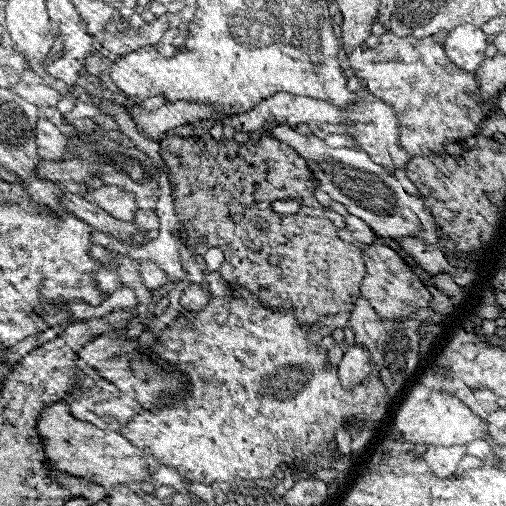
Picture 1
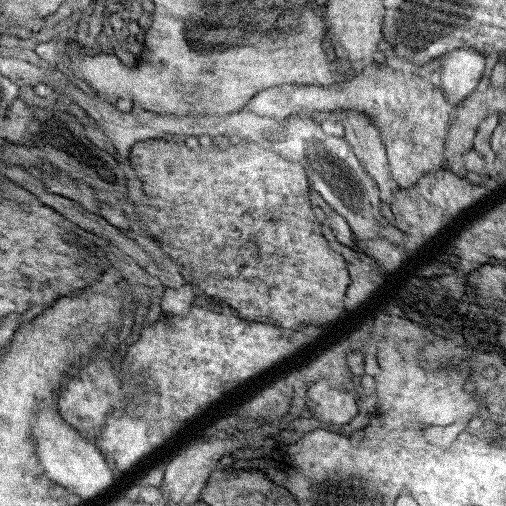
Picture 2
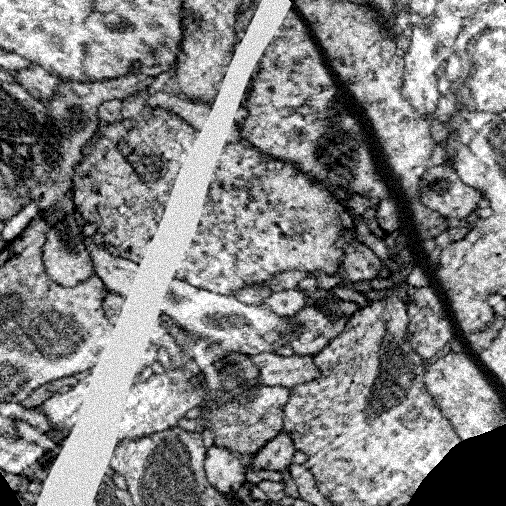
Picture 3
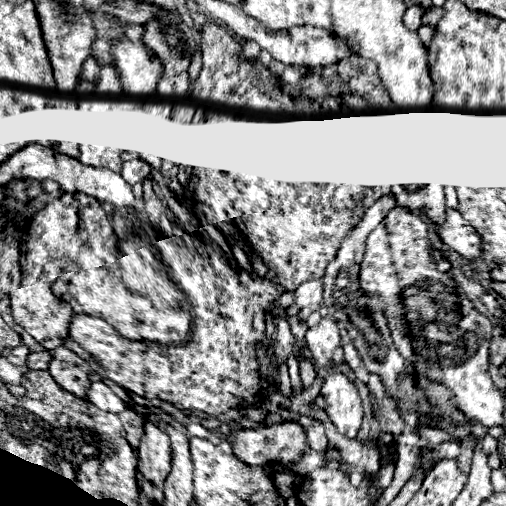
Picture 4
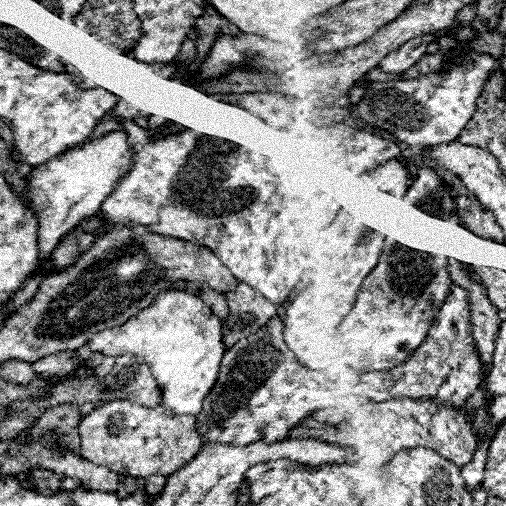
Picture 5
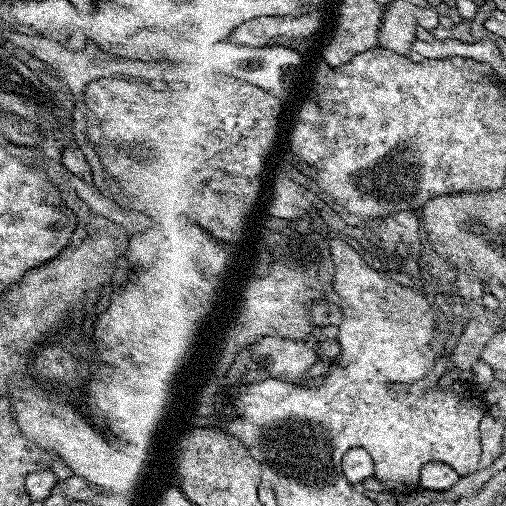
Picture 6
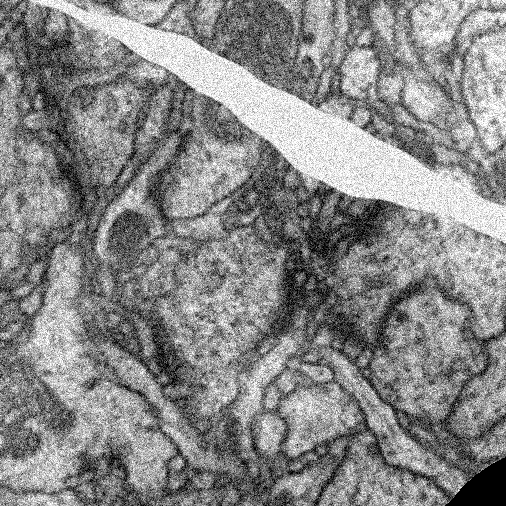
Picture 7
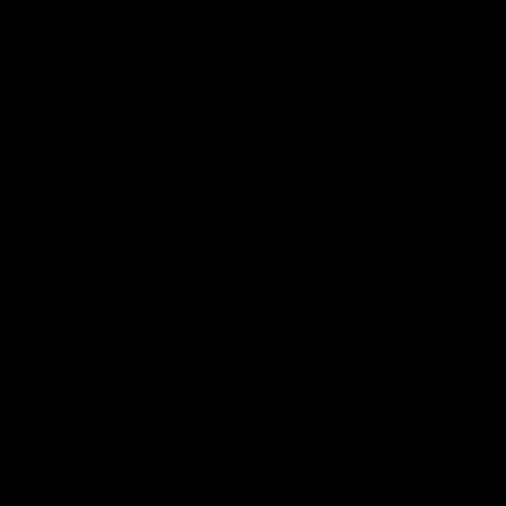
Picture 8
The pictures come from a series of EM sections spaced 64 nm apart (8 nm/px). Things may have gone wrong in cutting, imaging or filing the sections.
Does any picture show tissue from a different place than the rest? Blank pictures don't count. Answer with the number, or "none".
5

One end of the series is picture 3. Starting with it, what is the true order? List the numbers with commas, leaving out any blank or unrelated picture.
3, 6, 2, 1, 4, 7

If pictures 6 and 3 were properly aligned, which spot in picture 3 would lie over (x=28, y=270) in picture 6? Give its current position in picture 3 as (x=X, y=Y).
(x=177, y=4)

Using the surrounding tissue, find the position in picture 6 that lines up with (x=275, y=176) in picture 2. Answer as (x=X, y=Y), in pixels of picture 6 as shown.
(x=248, y=102)

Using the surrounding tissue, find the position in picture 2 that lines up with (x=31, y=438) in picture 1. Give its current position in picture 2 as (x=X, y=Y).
(x=22, y=442)

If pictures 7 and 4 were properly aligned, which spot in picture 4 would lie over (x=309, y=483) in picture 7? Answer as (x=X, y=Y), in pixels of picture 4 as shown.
(x=68, y=60)

